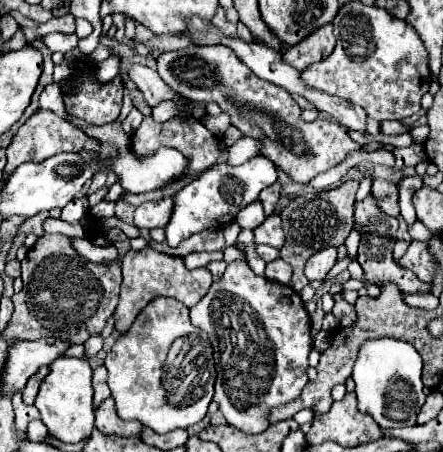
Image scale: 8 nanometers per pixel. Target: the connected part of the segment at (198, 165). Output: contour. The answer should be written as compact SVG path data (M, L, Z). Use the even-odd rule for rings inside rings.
M185 110L181 112L181 116L175 116L163 124L155 122L151 116L145 116L141 126L131 136L131 150L135 150L137 158L147 158L147 154L155 154L155 150L159 148L175 148L189 160L187 178L189 174L199 176L203 170L215 166L221 156L221 140L213 132L209 132L205 124L201 124L197 118L193 118L193 114L187 114Z

